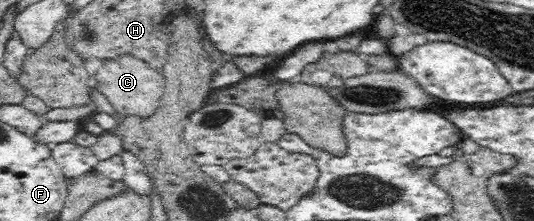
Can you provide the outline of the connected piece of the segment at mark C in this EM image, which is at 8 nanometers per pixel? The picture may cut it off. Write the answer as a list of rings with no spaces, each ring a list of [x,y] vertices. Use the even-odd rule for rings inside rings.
[[[123,52],[113,58],[103,58],[101,68],[95,72],[93,80],[96,88],[106,96],[116,114],[140,115],[147,117],[153,114],[160,99],[164,96],[165,78],[162,71],[155,70],[147,61],[135,58],[135,55]]]

